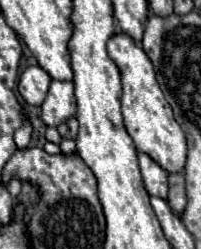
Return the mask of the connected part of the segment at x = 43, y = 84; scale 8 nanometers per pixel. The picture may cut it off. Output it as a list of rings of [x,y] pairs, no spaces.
[[[28,67],[20,75],[18,91],[28,105],[40,105],[48,93],[50,75],[42,67]]]

